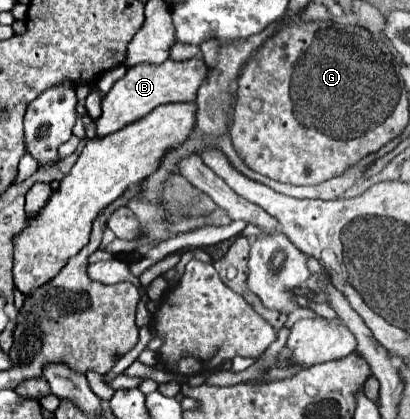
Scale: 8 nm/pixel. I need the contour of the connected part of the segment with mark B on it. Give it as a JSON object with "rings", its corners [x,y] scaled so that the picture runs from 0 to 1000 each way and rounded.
{"rings":[[[410,138],[395,153],[337,153],[327,162],[312,162],[307,181],[293,186],[249,234],[249,277],[234,286],[239,325],[263,325],[273,315],[288,315],[317,291],[356,277],[390,248],[473,243],[478,220],[488,200],[502,191],[502,181],[507,181],[507,158],[488,138],[463,138],[444,148]]]}

